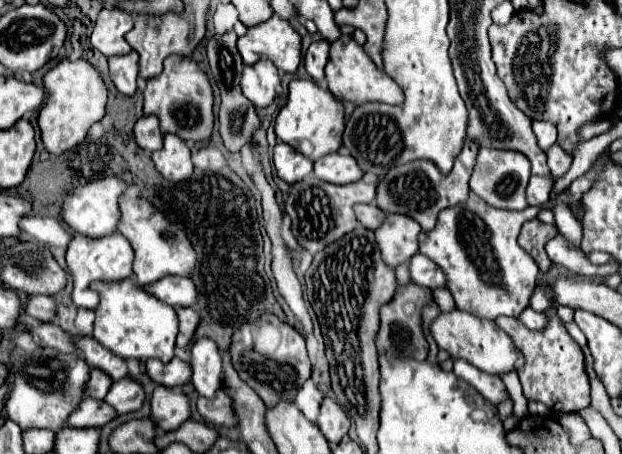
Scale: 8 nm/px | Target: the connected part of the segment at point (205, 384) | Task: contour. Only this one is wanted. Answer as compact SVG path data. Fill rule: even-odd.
M200 339L192 345L192 383L202 397L214 399L216 391L222 387L224 371L220 349L212 339Z

